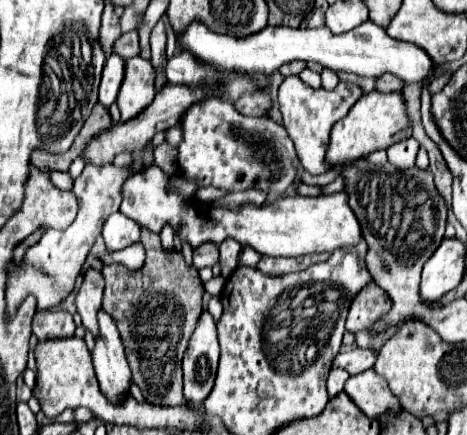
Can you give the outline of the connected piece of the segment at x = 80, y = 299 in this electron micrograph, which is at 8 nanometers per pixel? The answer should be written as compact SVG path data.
M88 268L84 272L82 288L76 294L76 306L78 314L82 316L82 324L96 336L98 324L96 324L96 312L102 304L102 292L104 292L105 281L102 274L94 268Z

